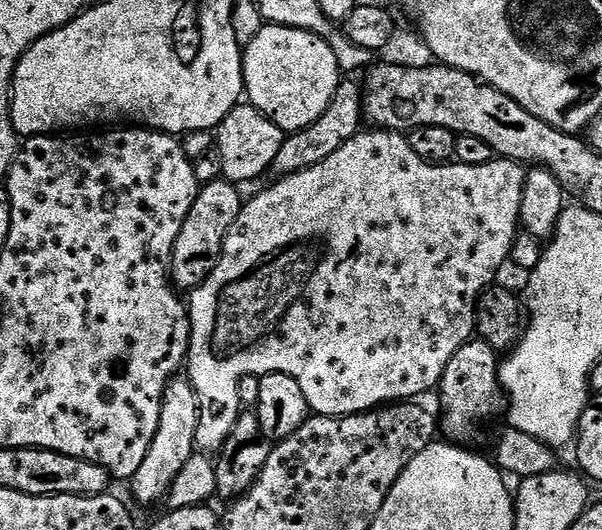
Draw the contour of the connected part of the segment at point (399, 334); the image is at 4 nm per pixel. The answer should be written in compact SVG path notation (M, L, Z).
M367 128L356 134L353 140L349 140L341 148L337 148L337 152L333 152L333 156L329 156L325 160L321 160L321 164L313 164L304 170L298 170L295 174L288 174L280 177L279 182L272 184L268 190L260 192L256 198L248 197L244 201L241 212L237 216L237 220L233 224L233 228L229 228L229 232L225 236L225 244L223 245L223 254L217 260L217 268L213 268L213 272L209 272L209 276L202 284L199 285L189 294L189 313L191 316L191 346L187 350L185 359L185 374L190 378L192 388L197 392L197 404L199 405L199 419L197 420L197 436L195 437L195 445L202 453L211 456L220 451L229 434L233 431L233 426L237 424L241 413L241 405L238 398L238 384L241 383L243 377L262 376L264 374L284 374L285 376L293 376L293 380L297 380L297 384L301 384L301 392L305 396L310 413L320 418L348 418L351 414L366 414L368 410L382 408L388 404L398 403L400 400L418 399L418 394L427 394L438 387L439 381L443 379L445 368L449 364L449 360L453 360L453 356L458 350L469 341L472 341L473 335L476 333L475 328L475 304L479 300L480 294L496 281L495 278L499 274L499 269L503 265L508 265L511 250L517 237L517 227L519 226L519 213L521 212L521 192L525 188L525 180L527 179L527 170L518 162L513 162L509 158L492 157L489 164L477 164L470 166L469 164L461 164L452 161L450 164L440 164L437 162L427 162L421 156L417 156L417 152L413 152L410 141L402 133L392 132L390 130L380 130L378 128Z

